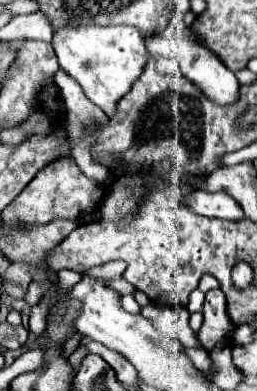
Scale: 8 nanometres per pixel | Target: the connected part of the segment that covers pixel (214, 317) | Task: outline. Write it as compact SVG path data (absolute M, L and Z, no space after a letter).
M210 290L204 302L204 322L198 330L198 340L206 352L210 352L218 342L230 338L234 324L228 320L226 296L222 290Z

